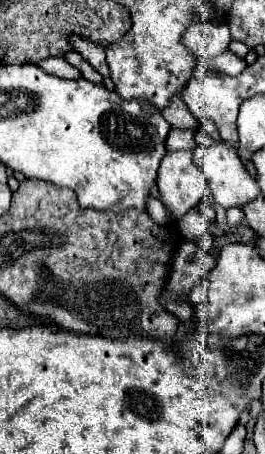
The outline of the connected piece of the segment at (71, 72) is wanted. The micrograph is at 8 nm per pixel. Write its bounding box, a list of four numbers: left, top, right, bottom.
[39,58,81,80]

